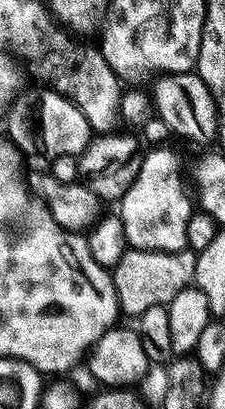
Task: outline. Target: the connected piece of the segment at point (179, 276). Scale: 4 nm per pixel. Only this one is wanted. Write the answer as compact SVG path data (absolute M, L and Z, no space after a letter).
M128 249L124 257L112 269L112 278L118 310L123 316L137 317L144 313L144 309L152 309L152 305L165 307L180 293L180 289L191 286L196 273L197 255L189 249L185 251L145 251L144 249Z

